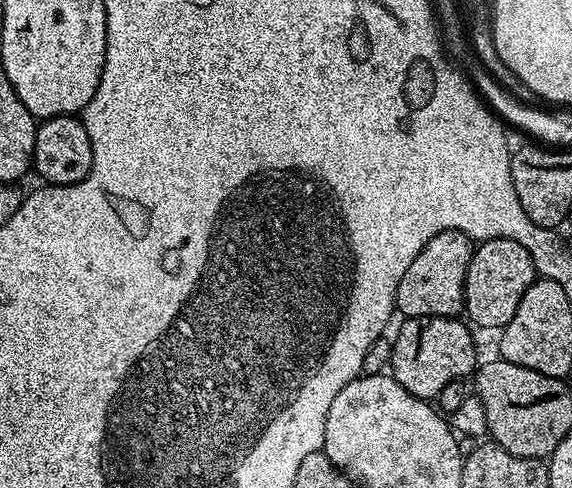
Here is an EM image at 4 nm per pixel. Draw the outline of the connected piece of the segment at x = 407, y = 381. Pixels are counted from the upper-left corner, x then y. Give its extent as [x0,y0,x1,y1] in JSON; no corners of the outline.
[390,317,478,400]

